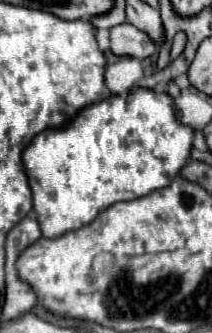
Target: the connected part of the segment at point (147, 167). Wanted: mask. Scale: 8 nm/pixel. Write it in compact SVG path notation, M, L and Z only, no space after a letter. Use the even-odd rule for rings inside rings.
M135 90L135 94L127 94L127 96L109 96L93 106L87 106L85 110L81 110L81 114L69 122L69 126L65 128L59 128L59 130L45 130L43 134L39 134L31 146L23 152L23 168L25 168L25 174L27 174L27 180L29 180L29 188L31 188L31 194L33 194L33 210L35 210L35 218L39 222L39 228L43 232L45 238L57 238L61 236L61 232L69 232L69 230L77 230L79 226L85 226L89 222L93 222L99 212L103 212L105 208L109 208L111 204L117 204L117 202L123 202L123 200L133 200L133 198L139 198L139 196L145 196L157 188L165 188L177 174L179 170L183 168L187 156L189 156L189 150L191 150L191 142L193 142L193 130L189 126L183 126L175 120L175 114L173 114L173 106L171 106L171 98L161 92L153 92L153 90Z

